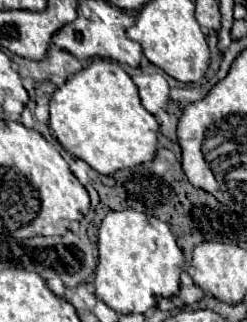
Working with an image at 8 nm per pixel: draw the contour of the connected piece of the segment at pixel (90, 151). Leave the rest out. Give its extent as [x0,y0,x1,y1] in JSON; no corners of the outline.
[49,59,159,175]

